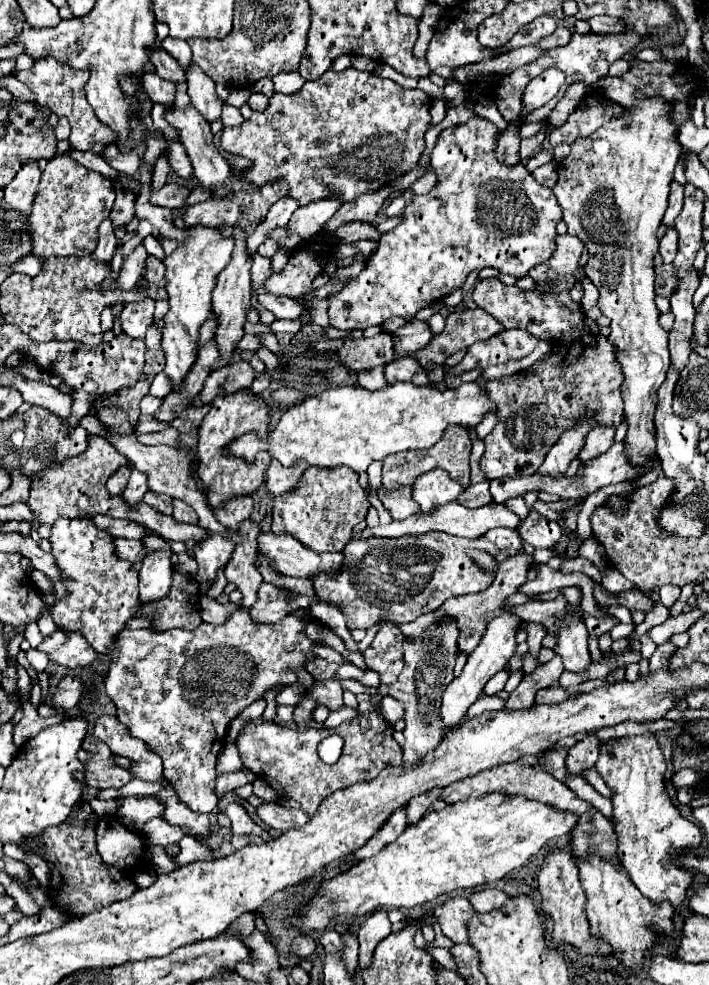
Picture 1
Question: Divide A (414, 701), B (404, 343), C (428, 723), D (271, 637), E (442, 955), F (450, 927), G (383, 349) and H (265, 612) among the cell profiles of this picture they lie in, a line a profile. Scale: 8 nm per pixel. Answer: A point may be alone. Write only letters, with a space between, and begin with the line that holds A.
A C
B
D
E
F
G
H

